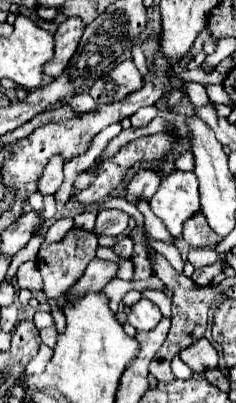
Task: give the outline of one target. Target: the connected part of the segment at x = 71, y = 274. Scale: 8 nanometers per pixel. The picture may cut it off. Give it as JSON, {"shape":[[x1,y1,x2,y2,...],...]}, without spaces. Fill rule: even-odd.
{"shape":[[72,228,60,242,54,242,54,244,48,244,48,246,42,244,36,262,38,262,40,274,44,278,42,292,46,294,46,298,58,300,60,296,64,296,78,282,78,278,82,276,82,272,86,270,90,260,96,256,96,250,98,250,96,234,82,230,82,228]]}

